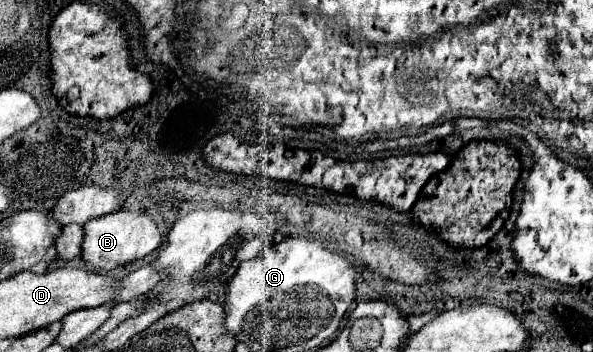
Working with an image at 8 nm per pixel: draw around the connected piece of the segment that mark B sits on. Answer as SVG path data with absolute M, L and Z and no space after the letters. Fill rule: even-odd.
M126 209L118 213L110 213L106 217L90 219L84 225L84 233L86 235L82 243L82 257L102 271L110 271L130 261L142 259L162 245L162 233L158 225L148 215L138 211L126 211Z

